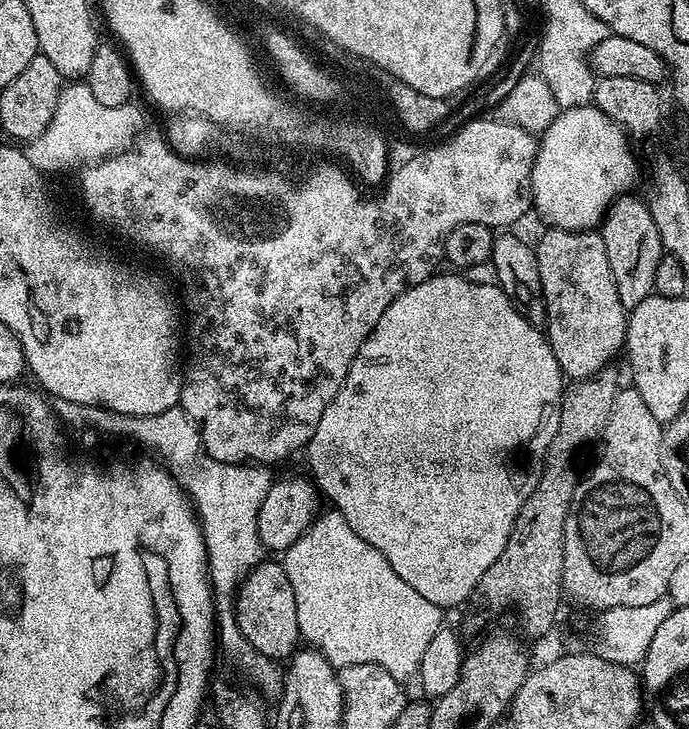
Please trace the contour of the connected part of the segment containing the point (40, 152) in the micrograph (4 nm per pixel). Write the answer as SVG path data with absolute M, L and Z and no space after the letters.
M68 82L61 87L58 106L46 126L36 137L27 141L30 162L40 172L51 174L68 168L77 160L80 166L99 162L129 147L141 131L144 116L129 102L122 106L105 106L98 102L87 82Z

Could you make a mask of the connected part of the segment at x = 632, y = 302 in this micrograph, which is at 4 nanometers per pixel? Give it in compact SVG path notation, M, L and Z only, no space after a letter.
M625 194L617 198L608 207L598 228L606 246L606 258L610 258L610 274L614 274L614 286L618 286L618 298L622 298L625 310L631 310L638 306L638 302L642 302L642 298L653 295L654 273L658 270L658 262L666 254L647 203L634 197Z

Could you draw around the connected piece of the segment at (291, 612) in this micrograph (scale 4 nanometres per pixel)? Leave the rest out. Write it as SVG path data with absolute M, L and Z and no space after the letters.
M272 558L261 559L259 564L255 564L236 591L236 621L238 630L242 630L246 642L250 642L250 646L254 646L254 650L258 650L266 658L284 662L302 644L302 637L298 630L298 606L294 606L294 590L290 587L290 578L286 578L283 563L276 561L275 564L274 561L268 559Z

